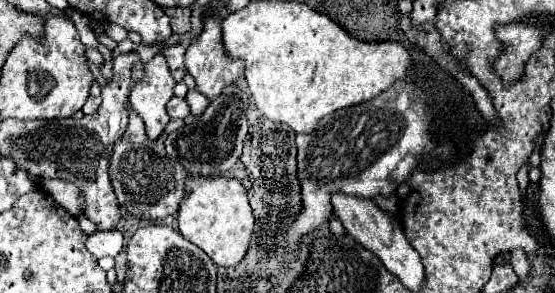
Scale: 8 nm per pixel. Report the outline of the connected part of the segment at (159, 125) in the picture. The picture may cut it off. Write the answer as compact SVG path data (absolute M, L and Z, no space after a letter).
M155 54L145 64L143 80L137 82L129 94L131 110L139 118L143 118L147 138L151 140L157 140L169 122L169 114L165 112L165 102L173 96L173 86L175 80L167 68L165 56Z

